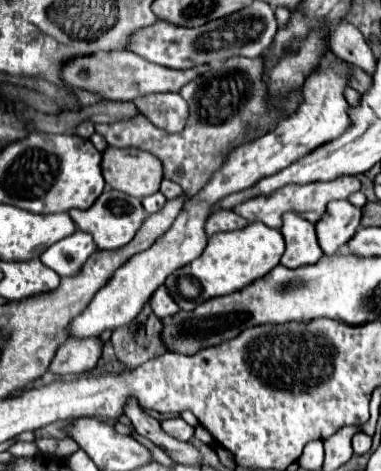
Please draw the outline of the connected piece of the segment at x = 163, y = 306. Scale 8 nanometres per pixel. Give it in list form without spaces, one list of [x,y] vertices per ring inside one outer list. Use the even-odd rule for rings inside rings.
[[[162,285],[160,289],[156,289],[156,293],[150,299],[150,307],[156,313],[156,317],[160,317],[160,319],[172,317],[172,315],[176,315],[180,311],[180,307],[176,305],[176,301],[168,295],[166,285]]]

